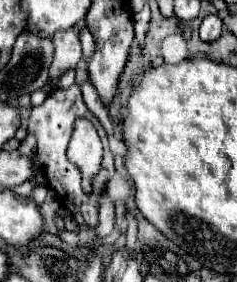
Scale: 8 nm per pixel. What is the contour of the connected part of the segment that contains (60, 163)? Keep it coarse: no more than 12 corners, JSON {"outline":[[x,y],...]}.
{"outline":[[79,87],[31,109],[47,181],[69,213],[97,223],[81,171],[65,155],[79,117],[97,121]]}

